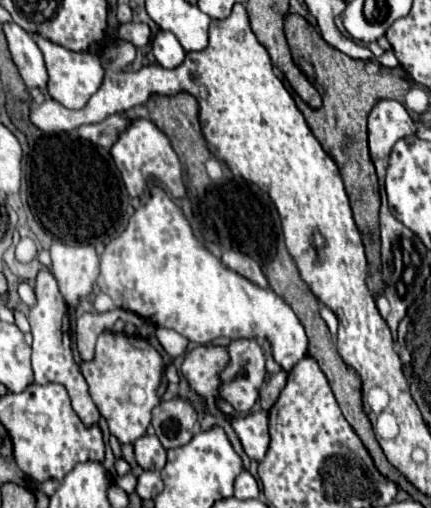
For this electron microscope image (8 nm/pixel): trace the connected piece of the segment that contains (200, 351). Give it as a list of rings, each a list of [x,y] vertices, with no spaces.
[[[197,346],[185,354],[181,372],[189,380],[193,392],[205,398],[211,414],[219,414],[215,400],[219,398],[219,372],[227,366],[227,348]]]

